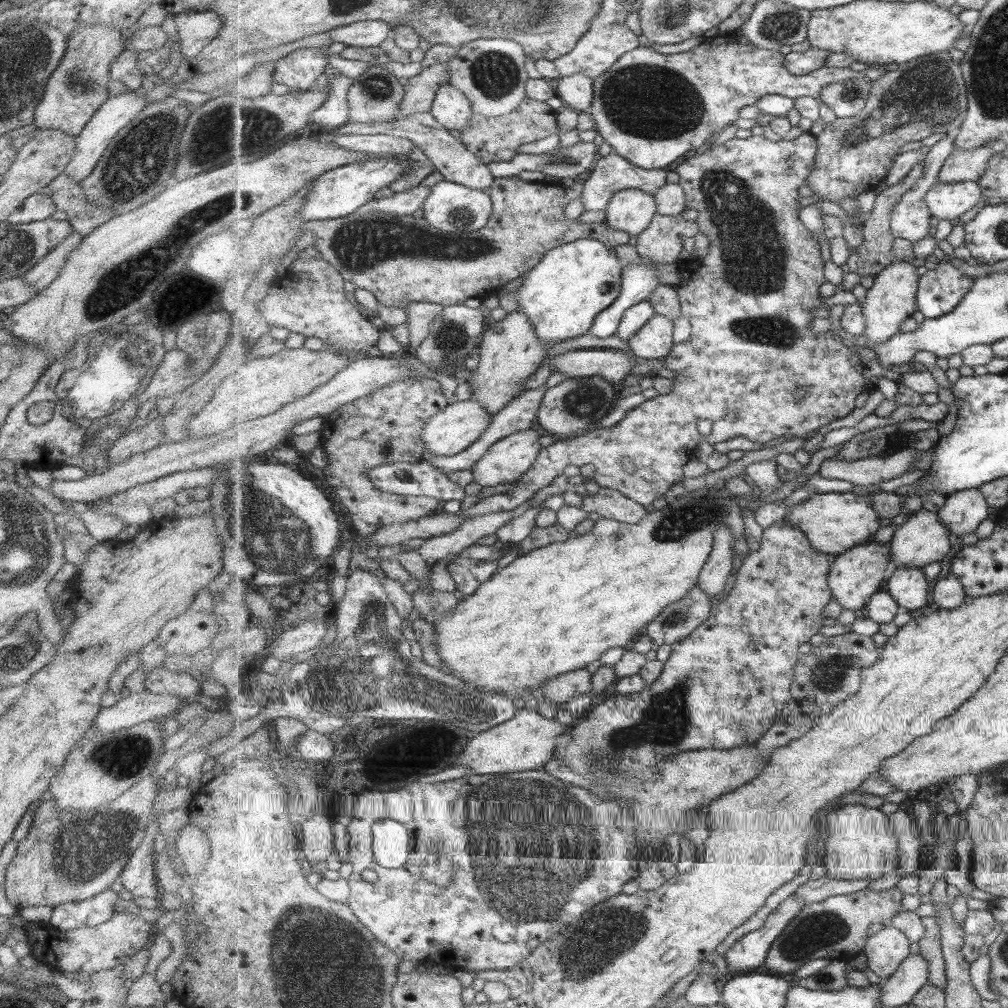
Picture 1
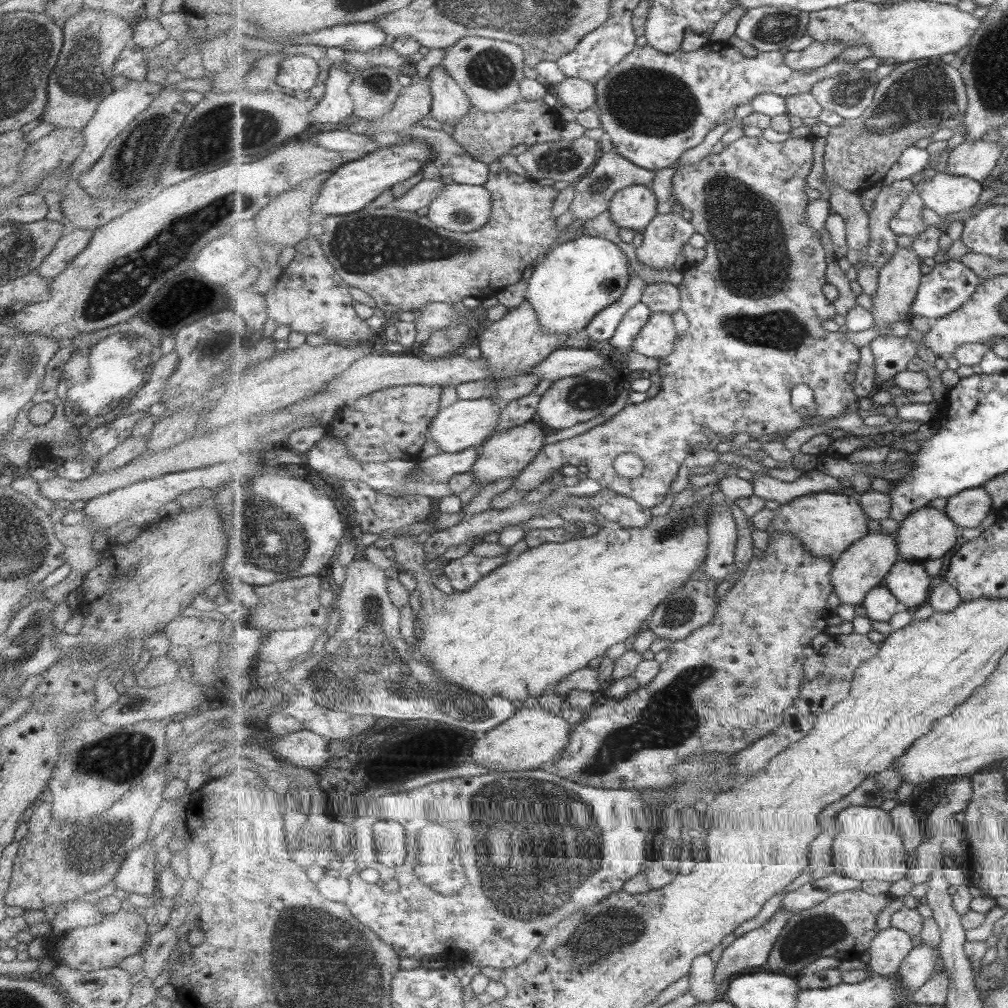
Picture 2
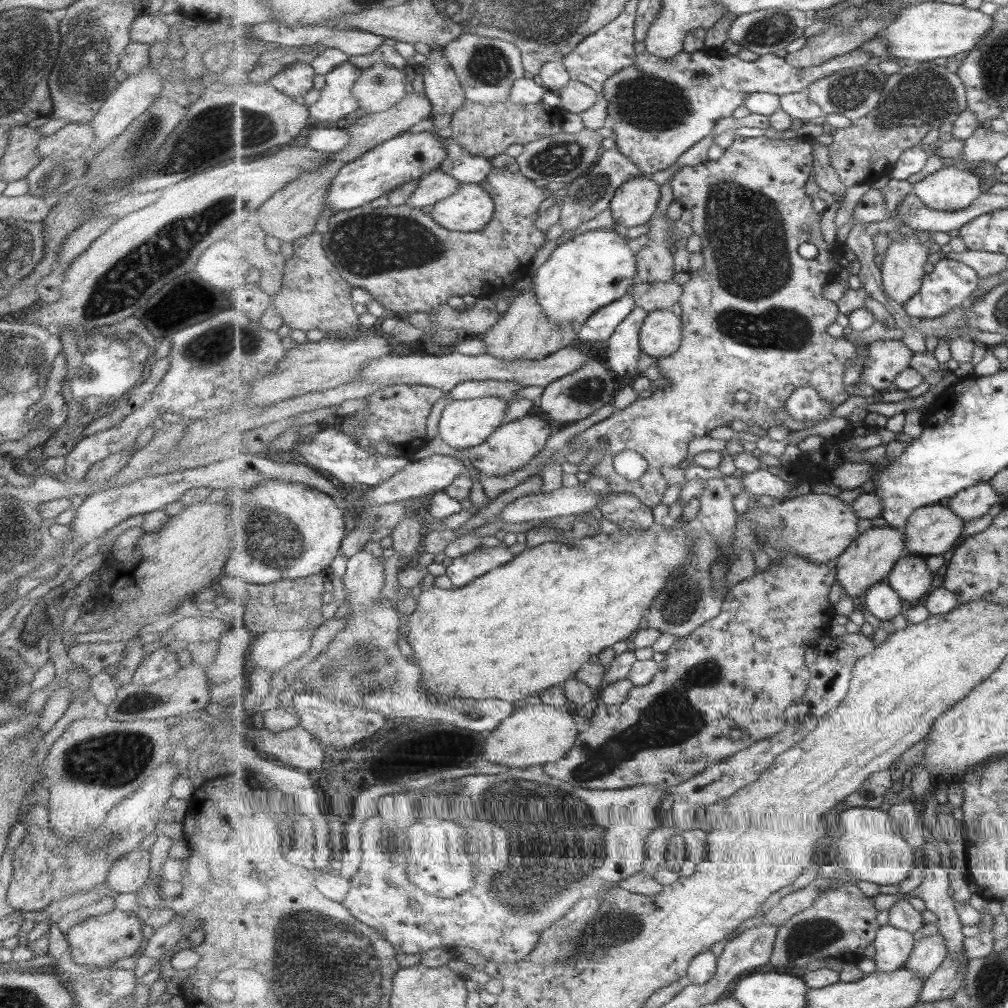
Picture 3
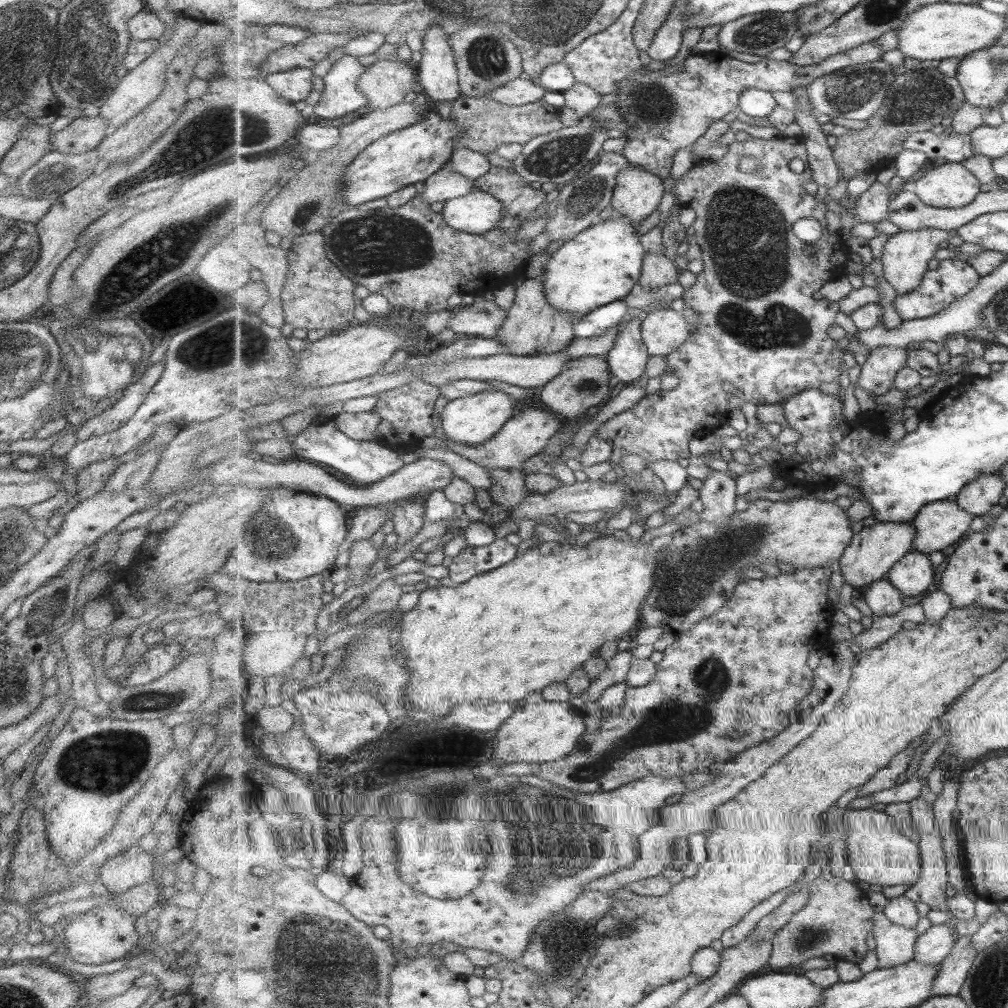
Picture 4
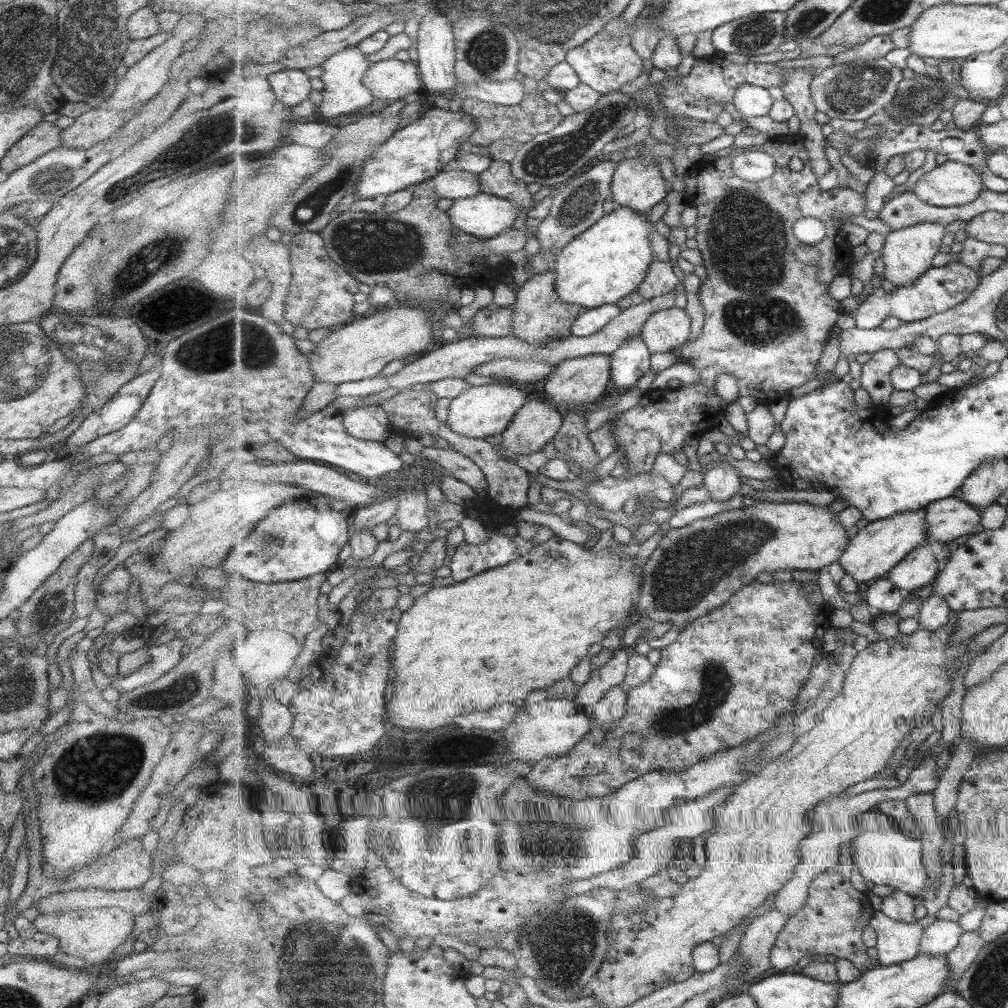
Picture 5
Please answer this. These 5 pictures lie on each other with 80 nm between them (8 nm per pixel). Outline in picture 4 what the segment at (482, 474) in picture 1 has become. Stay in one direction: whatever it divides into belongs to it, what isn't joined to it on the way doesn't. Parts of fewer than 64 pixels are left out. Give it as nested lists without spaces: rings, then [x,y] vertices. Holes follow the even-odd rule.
[[[527,404],[505,424],[499,434],[481,445],[469,446],[453,440],[443,439],[440,440],[440,446],[441,448],[458,452],[461,456],[471,459],[485,468],[523,469],[523,462],[527,462],[535,454],[541,454],[547,448],[547,444],[550,443],[553,436],[563,428],[561,425],[562,423],[559,422],[559,418],[555,416],[553,411],[543,410],[543,408]]]

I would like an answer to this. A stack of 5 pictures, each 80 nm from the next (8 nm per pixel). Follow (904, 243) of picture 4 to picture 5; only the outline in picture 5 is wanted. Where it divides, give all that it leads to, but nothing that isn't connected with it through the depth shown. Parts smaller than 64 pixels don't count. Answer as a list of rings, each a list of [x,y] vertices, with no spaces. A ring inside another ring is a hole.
[[[923,222],[915,224],[905,230],[891,231],[886,237],[886,243],[882,249],[882,261],[884,262],[884,278],[894,287],[911,286],[917,278],[921,278],[927,270],[933,268],[933,260],[939,254],[939,248],[943,245],[943,238],[947,234],[944,224]]]

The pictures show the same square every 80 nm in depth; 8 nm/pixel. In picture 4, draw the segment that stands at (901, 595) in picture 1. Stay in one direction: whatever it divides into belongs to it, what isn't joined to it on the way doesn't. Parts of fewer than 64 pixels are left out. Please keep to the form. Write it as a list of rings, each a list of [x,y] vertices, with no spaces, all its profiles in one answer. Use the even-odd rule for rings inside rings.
[[[907,553],[889,572],[888,580],[905,596],[919,596],[935,580],[935,567],[927,553]]]

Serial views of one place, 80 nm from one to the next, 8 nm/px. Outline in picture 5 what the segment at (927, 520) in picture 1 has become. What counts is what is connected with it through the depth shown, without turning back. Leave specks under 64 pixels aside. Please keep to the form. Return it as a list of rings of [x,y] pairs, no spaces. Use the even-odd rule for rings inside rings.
[[[949,497],[932,502],[926,510],[928,516],[928,538],[925,545],[931,544],[935,548],[941,547],[942,544],[949,545],[951,540],[955,540],[959,536],[975,533],[973,528],[981,522],[981,514],[983,512],[973,508],[971,503],[965,502],[963,498],[958,497]]]

